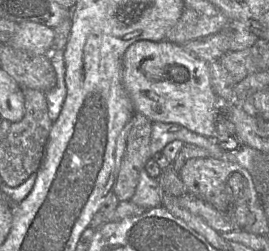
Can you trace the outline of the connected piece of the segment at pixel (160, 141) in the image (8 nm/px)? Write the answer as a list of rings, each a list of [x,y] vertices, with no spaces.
[[[154,122],[150,141],[151,157],[174,140],[206,149],[211,157],[225,159],[224,151],[211,138],[197,134],[176,123]]]

